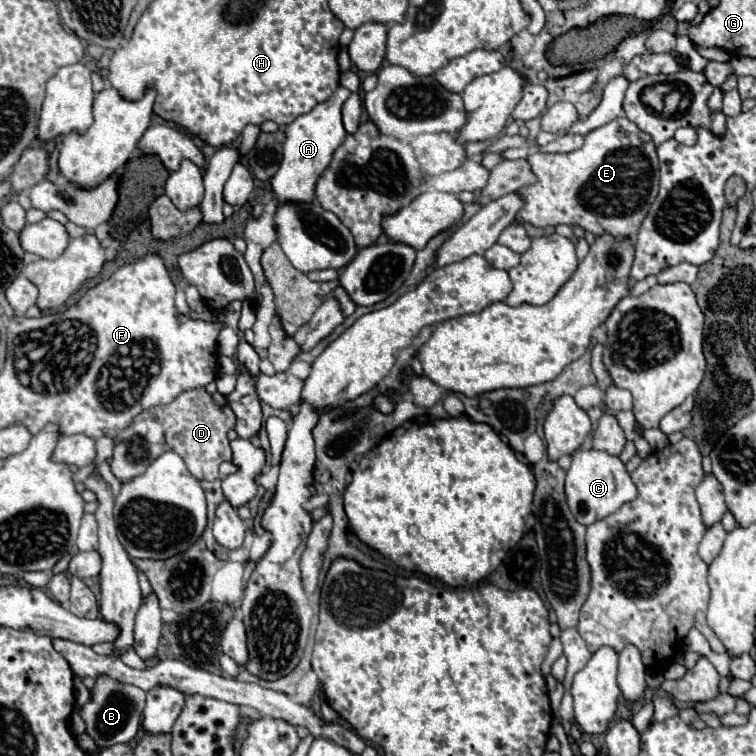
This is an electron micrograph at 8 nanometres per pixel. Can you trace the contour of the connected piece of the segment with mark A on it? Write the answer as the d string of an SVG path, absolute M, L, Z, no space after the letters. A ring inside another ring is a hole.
M337 87L335 93L315 105L309 113L299 115L293 123L287 125L287 141L283 145L283 161L275 177L271 179L271 189L279 201L283 203L311 203L315 199L315 183L323 175L323 171L329 167L335 149L343 143L345 139L345 129L341 127L341 105L345 99L351 95L349 89Z

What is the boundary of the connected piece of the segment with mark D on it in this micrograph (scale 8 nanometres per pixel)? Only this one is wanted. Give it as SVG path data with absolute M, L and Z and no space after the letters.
M203 387L189 389L167 405L141 411L131 421L131 425L115 437L111 471L121 483L127 483L133 477L145 473L149 463L153 463L161 453L175 451L183 457L193 477L207 481L219 479L219 465L223 461L231 461L227 433L233 427L235 427L235 415L229 405L217 407L211 395Z

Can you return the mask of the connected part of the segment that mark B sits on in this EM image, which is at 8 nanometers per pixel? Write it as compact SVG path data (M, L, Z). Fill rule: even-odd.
M97 677L91 701L85 707L77 709L85 719L87 733L95 739L97 747L103 749L117 743L129 743L137 735L141 725L141 713L145 709L145 695L147 693L135 685L117 683L115 679L109 677Z

